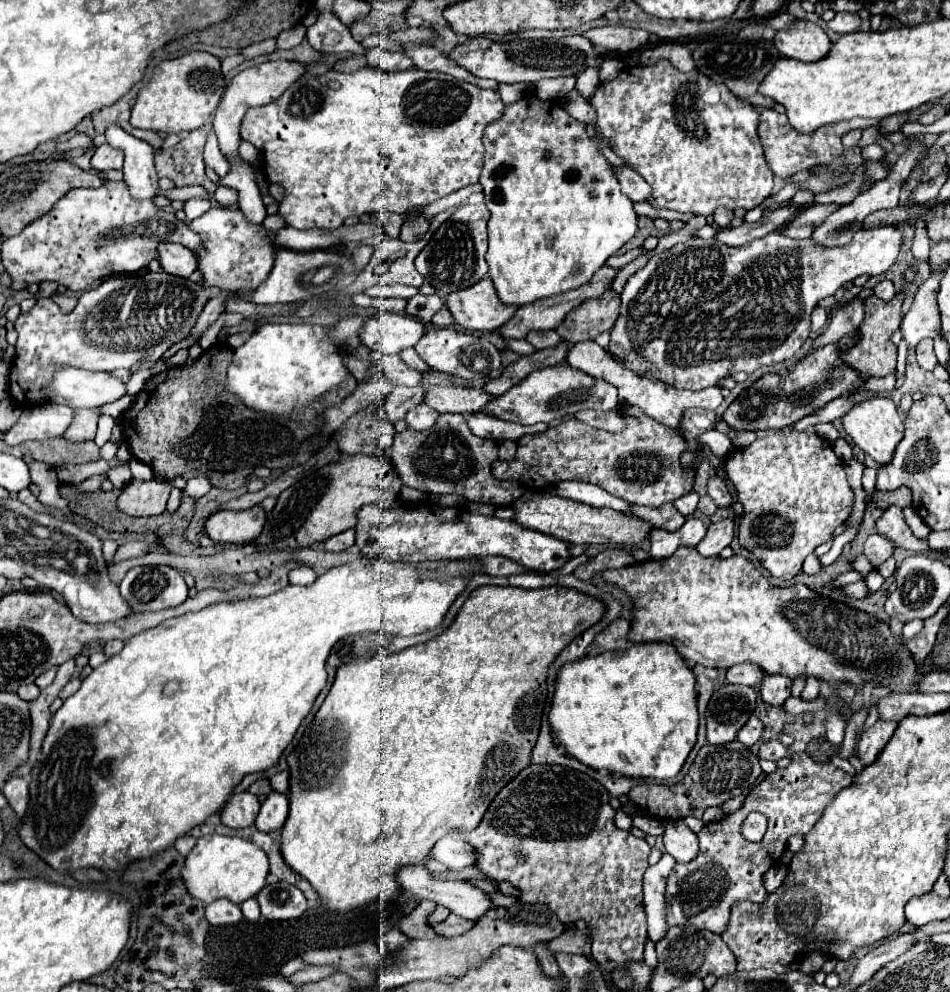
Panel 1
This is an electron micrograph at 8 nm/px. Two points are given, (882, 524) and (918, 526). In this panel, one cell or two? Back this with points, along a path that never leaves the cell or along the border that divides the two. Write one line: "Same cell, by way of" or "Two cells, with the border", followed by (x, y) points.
Two cells, with the border (902, 508), (905, 521), (909, 524), (909, 529), (911, 529), (911, 533), (914, 533), (914, 536), (918, 537), (920, 540), (926, 540)

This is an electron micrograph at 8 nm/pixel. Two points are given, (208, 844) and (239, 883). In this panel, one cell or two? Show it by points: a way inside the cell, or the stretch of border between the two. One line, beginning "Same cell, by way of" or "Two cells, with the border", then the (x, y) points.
Same cell, by way of (231, 880)

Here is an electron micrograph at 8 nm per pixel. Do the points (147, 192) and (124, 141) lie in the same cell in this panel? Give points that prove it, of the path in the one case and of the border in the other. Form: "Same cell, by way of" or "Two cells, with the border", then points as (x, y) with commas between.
Same cell, by way of (141, 163)

